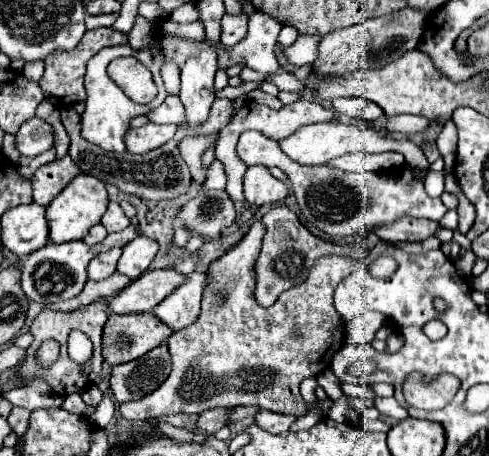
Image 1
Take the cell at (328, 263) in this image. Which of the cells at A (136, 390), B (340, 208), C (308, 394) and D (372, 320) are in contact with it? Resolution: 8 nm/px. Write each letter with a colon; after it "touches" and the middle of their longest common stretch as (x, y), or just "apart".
A: touches (163, 380)
B: apart
C: touches (300, 391)
D: touches (344, 333)

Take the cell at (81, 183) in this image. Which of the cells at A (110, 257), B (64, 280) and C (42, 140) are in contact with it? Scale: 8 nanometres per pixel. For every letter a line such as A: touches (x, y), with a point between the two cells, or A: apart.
A: apart
B: touches (66, 241)
C: apart

